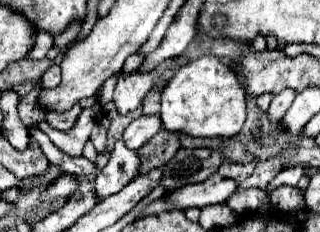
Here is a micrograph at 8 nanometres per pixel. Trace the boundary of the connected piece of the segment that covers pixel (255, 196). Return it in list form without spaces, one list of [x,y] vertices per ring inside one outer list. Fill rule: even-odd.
[[[248,188],[248,190],[236,190],[232,196],[228,196],[224,204],[240,216],[248,216],[248,212],[256,212],[258,206],[262,206],[264,202],[270,202],[270,194],[266,190]]]

